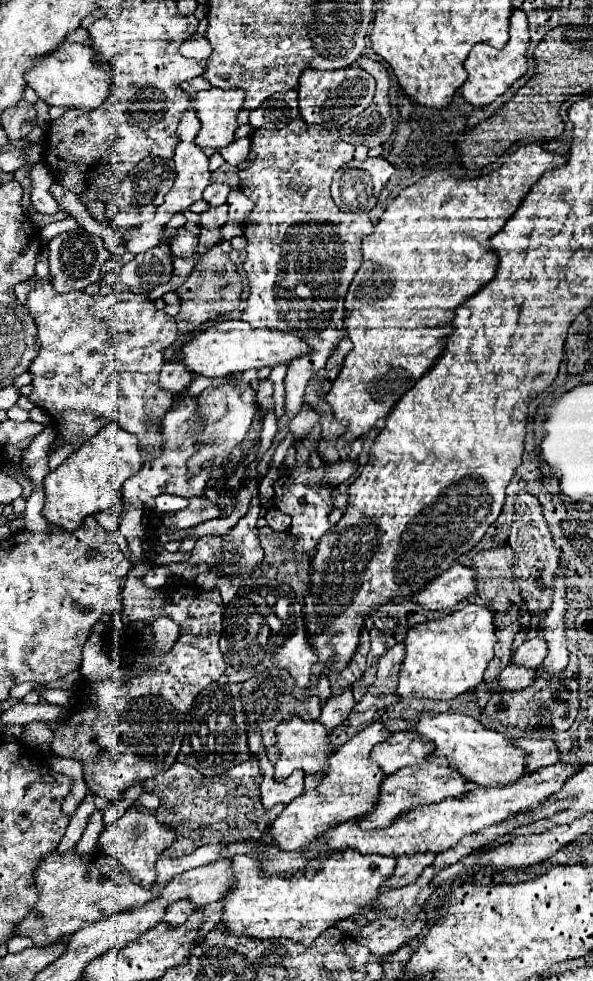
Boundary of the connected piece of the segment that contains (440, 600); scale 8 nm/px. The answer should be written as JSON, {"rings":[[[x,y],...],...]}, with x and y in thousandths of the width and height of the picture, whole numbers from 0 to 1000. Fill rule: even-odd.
{"rings":[[[766,575],[755,583],[745,583],[735,591],[715,595],[715,599],[695,608],[695,614],[715,622],[762,622],[793,606],[803,606],[799,583],[789,577]]]}

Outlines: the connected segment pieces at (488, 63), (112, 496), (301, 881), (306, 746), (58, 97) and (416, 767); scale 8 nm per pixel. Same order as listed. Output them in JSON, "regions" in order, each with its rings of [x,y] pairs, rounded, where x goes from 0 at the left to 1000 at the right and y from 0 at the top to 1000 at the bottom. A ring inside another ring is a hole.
{"regions":[[[[870,8],[863,12],[863,18],[860,18],[860,41],[857,41],[857,45],[850,49],[836,51],[836,49],[830,49],[823,45],[803,45],[796,49],[796,53],[789,55],[786,65],[782,65],[782,69],[789,73],[789,80],[776,90],[786,104],[793,104],[796,108],[820,108],[820,106],[833,104],[843,96],[850,96],[853,90],[863,88],[863,84],[874,82],[890,71],[890,65],[887,65],[890,41],[894,41],[894,37],[890,37],[887,14]]],[[[182,432],[159,446],[142,451],[125,463],[118,463],[94,479],[74,487],[78,514],[74,526],[84,534],[108,540],[128,540],[145,526],[182,520],[206,510],[209,491],[226,485],[239,475],[233,449],[199,432]]],[[[604,866],[567,869],[550,875],[540,889],[519,883],[489,895],[438,893],[435,879],[422,873],[395,873],[395,901],[374,913],[374,938],[381,950],[422,956],[486,956],[523,964],[563,940],[600,934],[610,926],[627,926],[637,915],[637,903],[664,889],[668,875],[641,871],[607,871]]],[[[492,730],[489,734],[479,736],[479,740],[469,740],[469,746],[462,752],[465,752],[465,762],[472,765],[472,771],[462,777],[465,795],[482,795],[496,785],[513,785],[519,789],[550,787],[550,775],[556,771],[556,754],[546,738],[540,738],[536,734],[513,736],[503,730]]],[[[111,41],[108,45],[101,45],[94,53],[84,53],[81,57],[57,61],[57,67],[40,75],[40,82],[81,108],[159,112],[182,98],[185,77],[189,69],[172,55],[162,55],[155,47],[138,47]]],[[[735,775],[735,777],[705,777],[695,781],[685,781],[678,785],[671,785],[668,789],[658,789],[644,795],[641,799],[641,811],[634,818],[634,824],[627,824],[624,830],[600,834],[600,840],[610,846],[631,846],[631,844],[648,844],[658,842],[671,832],[678,832],[681,828],[732,820],[732,818],[745,818],[755,811],[782,811],[786,809],[786,795],[782,791],[776,791],[776,787],[769,787],[769,783],[755,777],[755,775]]]]}

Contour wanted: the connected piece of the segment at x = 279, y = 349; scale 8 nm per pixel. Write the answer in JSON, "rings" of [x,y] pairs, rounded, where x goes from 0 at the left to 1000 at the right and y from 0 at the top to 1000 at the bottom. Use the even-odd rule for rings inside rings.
{"rings":[[[378,326],[364,328],[364,332],[331,338],[327,347],[304,353],[300,367],[320,375],[320,379],[337,383],[388,383],[408,381],[415,377],[438,377],[445,373],[465,373],[472,369],[489,371],[492,365],[516,361],[519,353],[492,338],[455,336],[455,334],[425,334],[408,326]]]}

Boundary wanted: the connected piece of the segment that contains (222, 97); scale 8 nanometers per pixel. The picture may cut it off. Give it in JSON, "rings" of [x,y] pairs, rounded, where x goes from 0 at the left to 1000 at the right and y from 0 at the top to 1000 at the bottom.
{"rings":[[[337,92],[327,98],[331,118],[337,122],[337,135],[331,147],[337,151],[378,151],[391,145],[398,133],[398,118],[408,110],[411,94],[408,92]]]}

